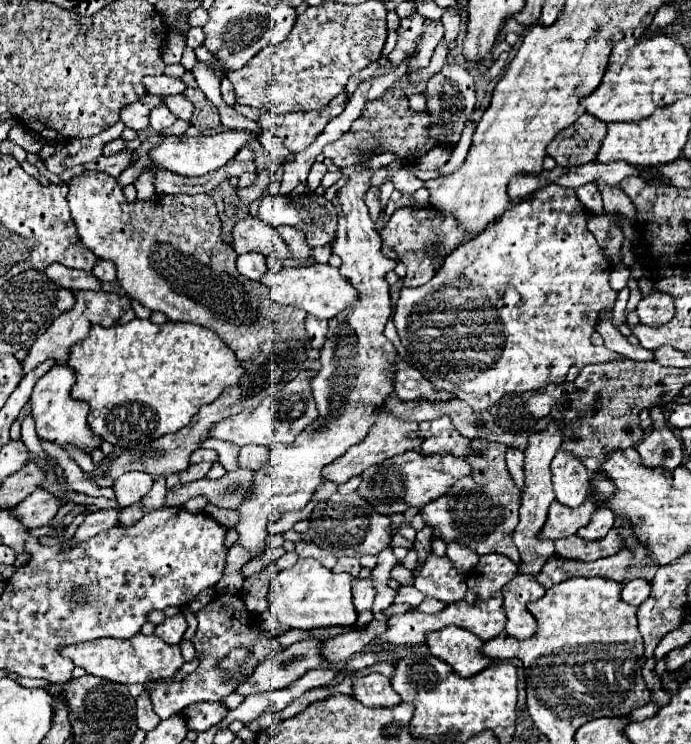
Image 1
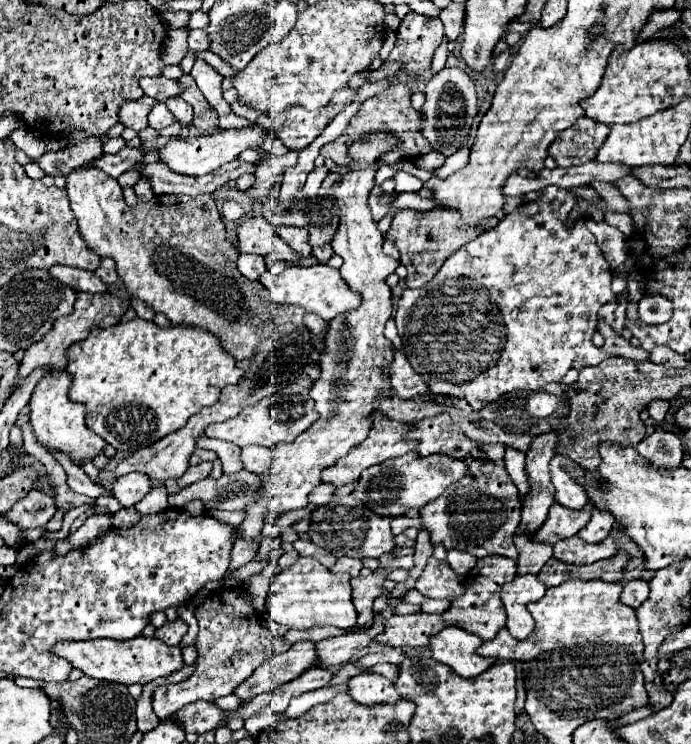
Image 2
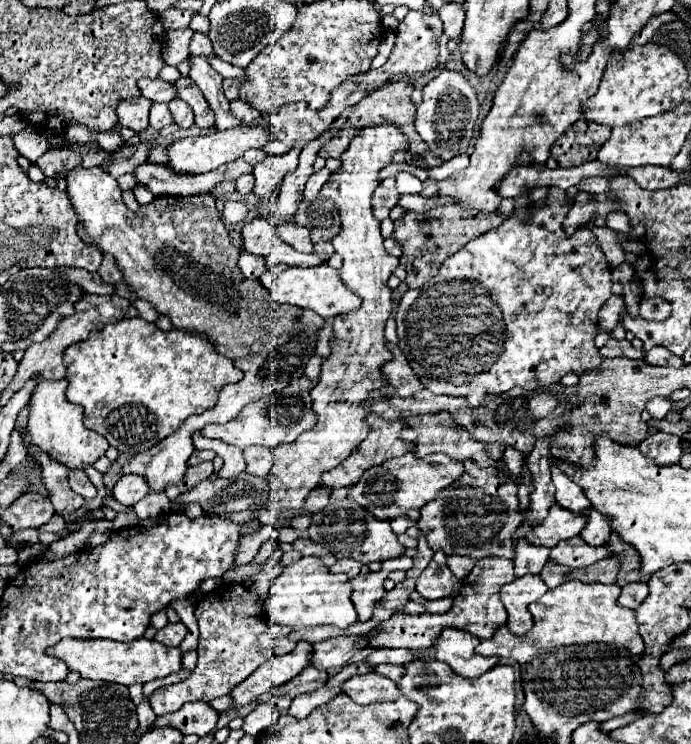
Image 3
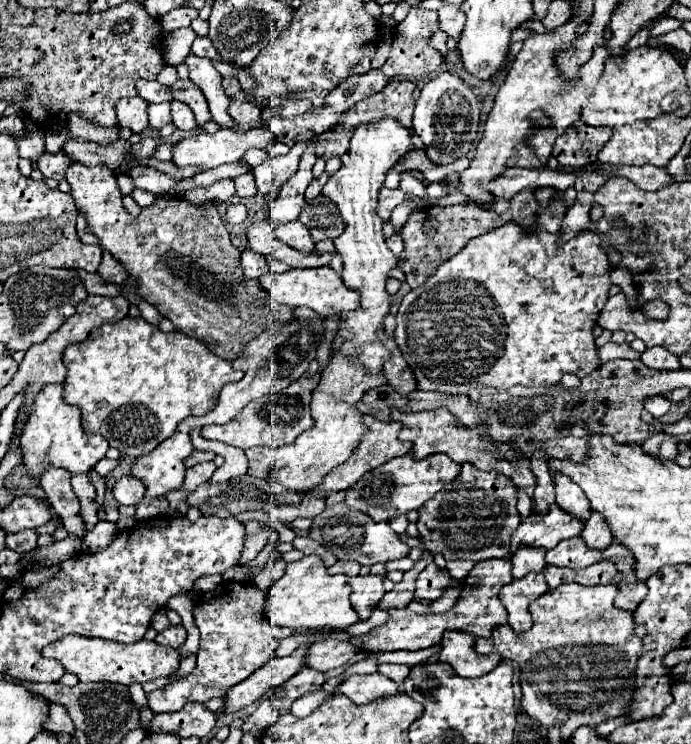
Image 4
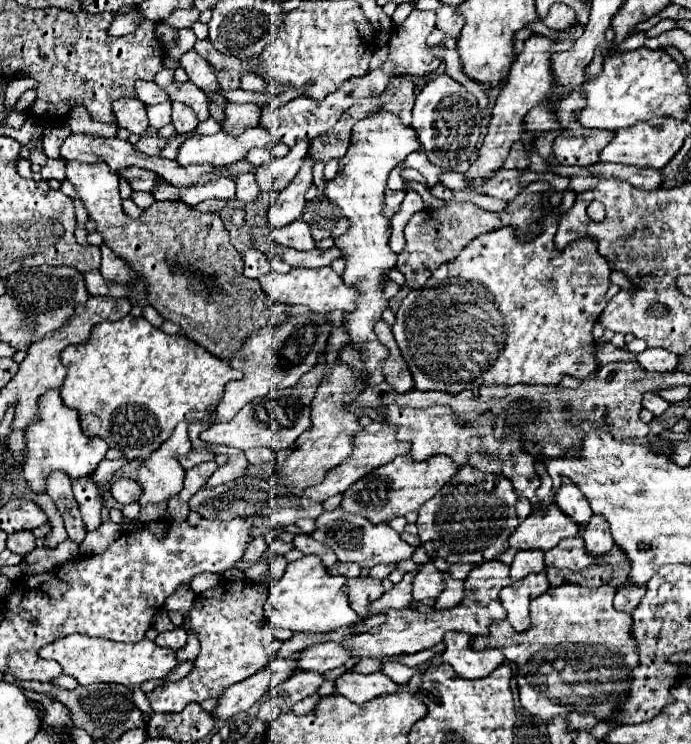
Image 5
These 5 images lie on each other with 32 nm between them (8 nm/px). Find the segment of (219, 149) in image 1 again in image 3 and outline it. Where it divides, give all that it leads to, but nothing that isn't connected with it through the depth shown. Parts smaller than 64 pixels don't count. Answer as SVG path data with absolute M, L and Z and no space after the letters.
M262 126L256 128L230 128L230 130L216 130L212 134L206 136L196 136L196 138L184 138L178 140L174 144L168 146L170 152L170 160L168 164L178 170L178 172L192 172L192 174L202 174L202 172L210 172L226 162L234 162L236 158L240 158L248 148L266 148L270 138L270 132Z

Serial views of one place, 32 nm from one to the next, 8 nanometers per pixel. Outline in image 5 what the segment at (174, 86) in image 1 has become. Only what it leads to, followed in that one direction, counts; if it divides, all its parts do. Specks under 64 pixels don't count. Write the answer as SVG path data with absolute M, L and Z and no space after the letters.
M138 80L134 84L134 90L136 90L136 98L140 102L144 102L146 106L148 104L160 104L164 100L168 100L168 96L164 96L164 90L158 88L154 82L144 82L144 80Z

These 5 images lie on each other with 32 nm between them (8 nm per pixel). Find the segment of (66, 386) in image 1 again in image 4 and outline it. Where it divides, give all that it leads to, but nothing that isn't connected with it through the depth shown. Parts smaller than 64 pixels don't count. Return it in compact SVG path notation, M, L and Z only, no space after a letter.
M62 384L48 386L36 396L34 412L28 418L22 430L22 452L24 466L28 476L34 478L34 484L40 486L40 476L48 468L64 468L70 474L86 474L96 466L98 460L104 458L108 450L108 442L102 436L88 436L80 426L80 410L64 404Z

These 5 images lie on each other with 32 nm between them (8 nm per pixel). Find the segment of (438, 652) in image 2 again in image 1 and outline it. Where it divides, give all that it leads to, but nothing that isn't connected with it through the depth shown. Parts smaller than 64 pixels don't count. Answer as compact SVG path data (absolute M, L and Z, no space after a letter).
M446 626L438 632L428 634L428 650L438 660L450 664L456 674L468 678L490 666L490 658L480 654L482 640L468 630Z

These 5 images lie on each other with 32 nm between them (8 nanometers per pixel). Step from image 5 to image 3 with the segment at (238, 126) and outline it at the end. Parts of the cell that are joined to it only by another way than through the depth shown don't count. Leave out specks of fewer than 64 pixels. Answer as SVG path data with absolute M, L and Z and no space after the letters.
M232 100L230 112L232 112L234 118L242 120L244 126L260 126L262 124L262 112L258 112L254 106L250 106L242 100Z

